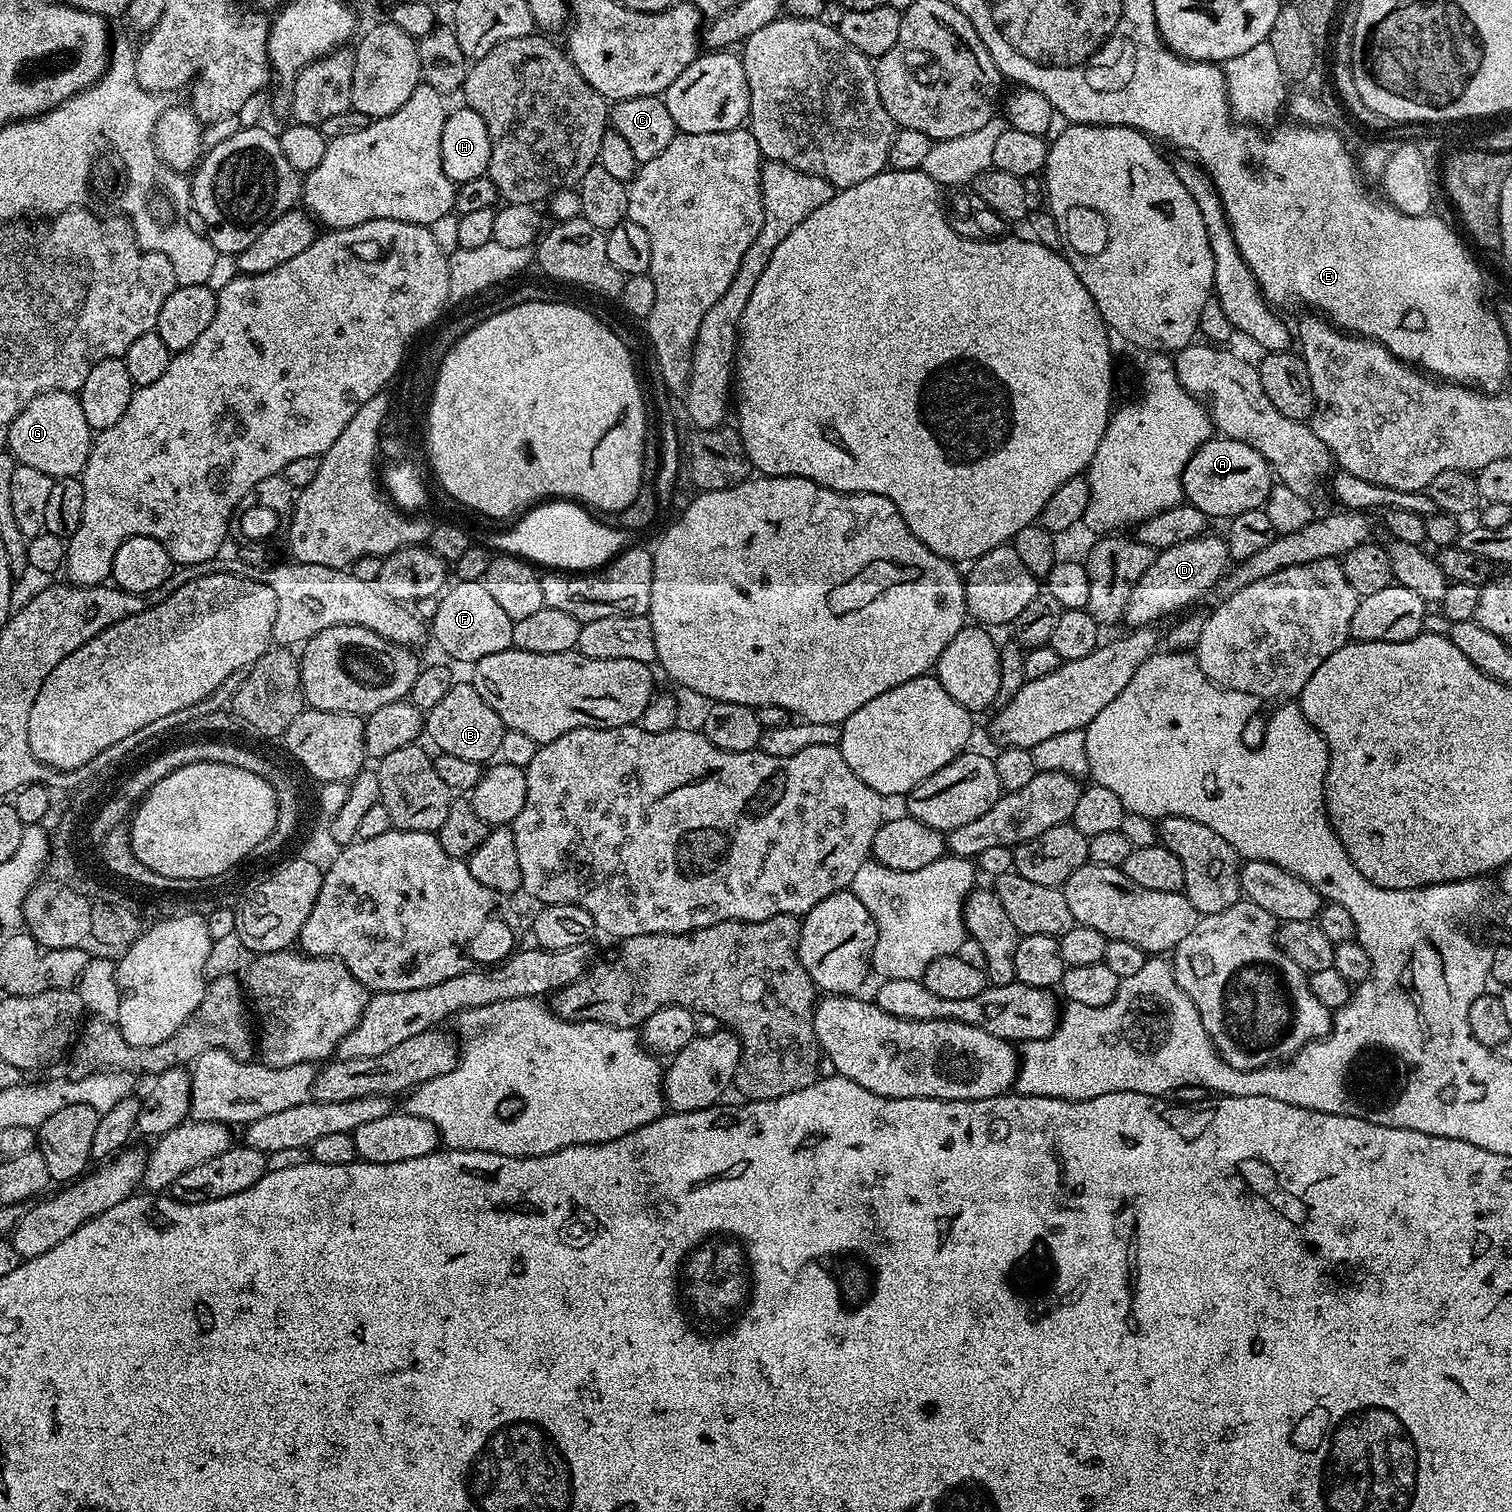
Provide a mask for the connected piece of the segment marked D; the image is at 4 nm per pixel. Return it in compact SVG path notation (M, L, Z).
M1223 535L1195 536L1169 548L1159 549L1150 570L1146 570L1142 578L1138 578L1138 586L1134 586L1130 594L1123 623L1132 628L1152 626L1157 623L1155 620L1164 620L1175 612L1183 613L1191 609L1195 600L1202 599L1207 592L1211 593L1215 589L1220 577L1225 575L1229 568L1228 542Z

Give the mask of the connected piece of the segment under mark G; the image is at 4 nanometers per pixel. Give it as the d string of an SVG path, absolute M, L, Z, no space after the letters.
M46 391L36 395L11 421L6 446L17 463L60 479L83 472L93 439L79 397L66 391Z

